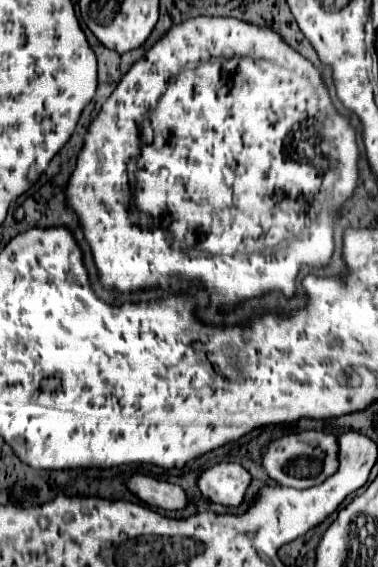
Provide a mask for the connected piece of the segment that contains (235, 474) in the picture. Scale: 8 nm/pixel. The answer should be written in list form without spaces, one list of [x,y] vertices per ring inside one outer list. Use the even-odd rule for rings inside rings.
[[[218,463],[204,471],[198,487],[206,499],[224,507],[240,507],[250,485],[250,473],[238,463]]]

